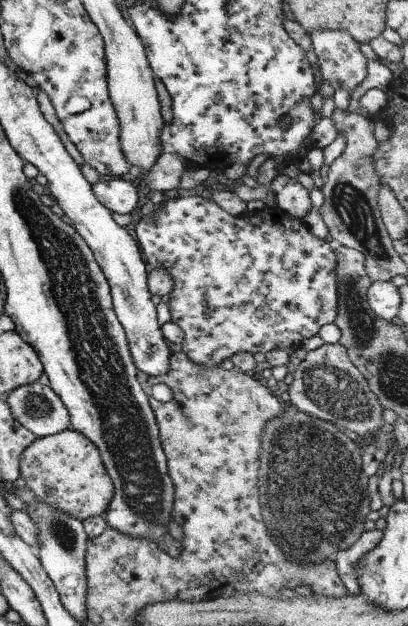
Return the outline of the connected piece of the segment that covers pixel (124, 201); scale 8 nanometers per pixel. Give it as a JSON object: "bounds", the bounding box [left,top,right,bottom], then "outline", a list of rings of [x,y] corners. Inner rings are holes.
{"bounds":[92,177,139,214],"outline":[[[112,177],[111,180],[92,184],[92,190],[98,202],[104,204],[108,210],[118,214],[135,213],[139,198],[132,181]]]}

